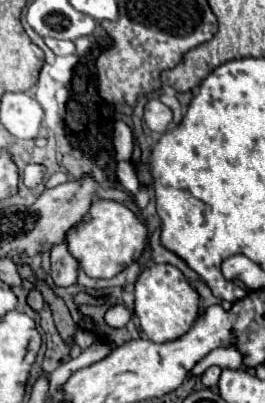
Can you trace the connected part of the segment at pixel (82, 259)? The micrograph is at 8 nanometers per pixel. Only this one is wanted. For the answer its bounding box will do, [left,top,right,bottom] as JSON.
[66,199,146,279]

